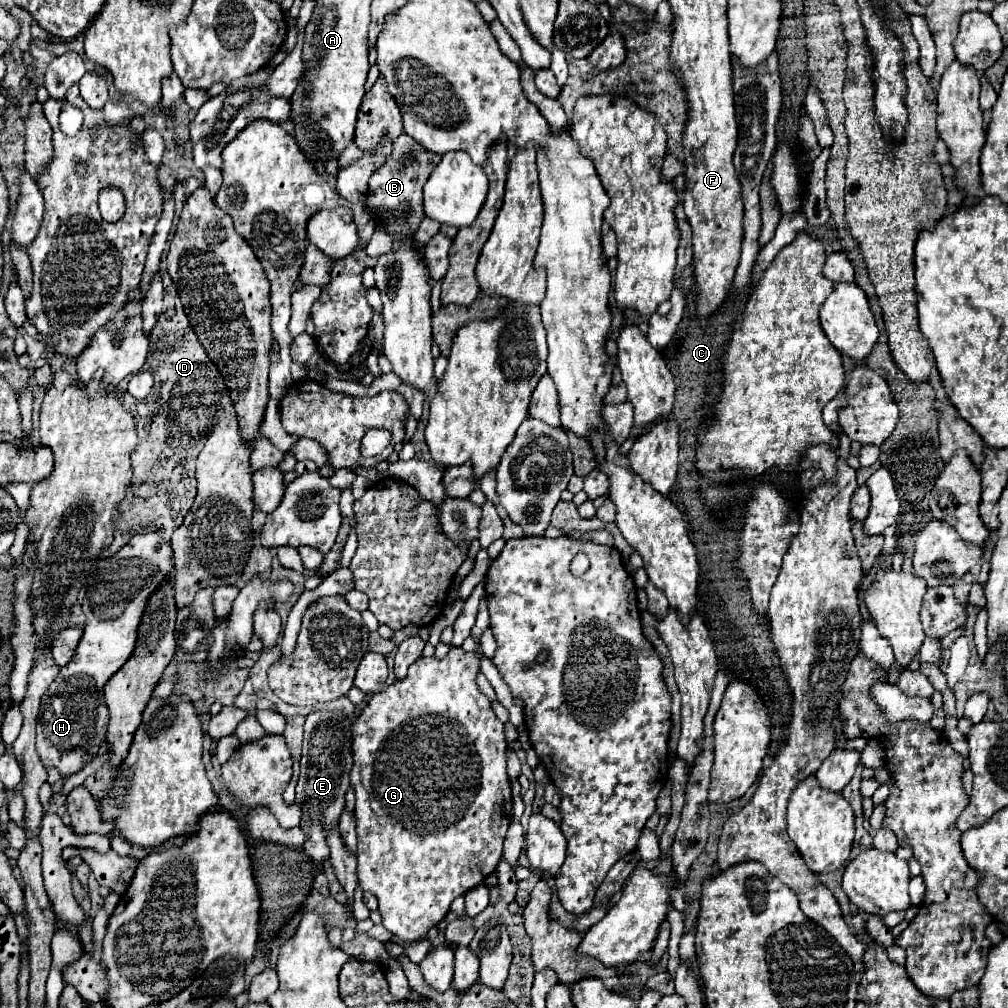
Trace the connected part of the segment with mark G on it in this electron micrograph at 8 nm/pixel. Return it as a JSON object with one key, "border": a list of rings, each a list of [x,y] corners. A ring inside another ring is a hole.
{"border":[[[450,647],[448,655],[442,659],[436,657],[422,657],[416,663],[410,665],[404,679],[396,679],[390,683],[384,691],[374,693],[366,707],[360,711],[360,715],[354,717],[350,725],[352,733],[352,771],[350,771],[350,785],[356,793],[356,833],[358,833],[358,885],[364,891],[370,891],[376,895],[380,903],[382,923],[384,927],[396,935],[402,943],[416,943],[426,937],[426,933],[436,927],[448,913],[450,903],[458,895],[466,895],[476,885],[484,883],[488,875],[494,873],[500,857],[502,857],[502,841],[506,837],[508,825],[510,825],[510,811],[512,811],[512,791],[510,791],[510,779],[506,773],[506,741],[504,741],[504,723],[494,715],[490,707],[490,699],[480,693],[474,677],[480,669],[480,663],[474,655],[464,653],[460,647]]]}

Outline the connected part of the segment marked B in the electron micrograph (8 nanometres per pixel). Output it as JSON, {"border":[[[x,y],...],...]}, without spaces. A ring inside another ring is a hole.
{"border":[[[402,133],[398,139],[394,139],[392,155],[388,157],[388,161],[380,169],[376,169],[376,173],[372,173],[372,177],[370,177],[370,189],[368,189],[368,197],[366,197],[368,211],[378,219],[382,217],[382,211],[392,211],[396,215],[396,219],[392,221],[392,231],[396,231],[400,221],[404,221],[404,227],[410,233],[416,233],[418,225],[424,219],[422,187],[438,163],[440,163],[440,155],[428,153],[428,149],[424,149],[422,145],[416,145],[416,141],[412,141],[412,137]],[[400,157],[406,157],[404,167],[400,167],[400,163],[398,163]],[[404,211],[408,211],[408,213],[402,215]]]}

